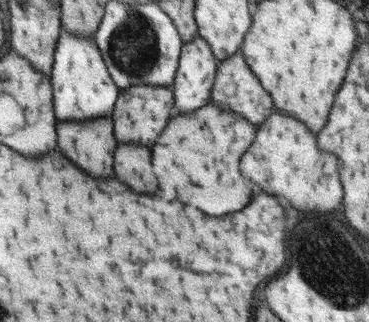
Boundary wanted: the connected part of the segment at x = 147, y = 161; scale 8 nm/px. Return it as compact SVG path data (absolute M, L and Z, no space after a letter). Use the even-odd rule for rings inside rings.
M120 144L117 150L117 174L137 192L153 192L157 178L151 170L151 150L137 144Z

